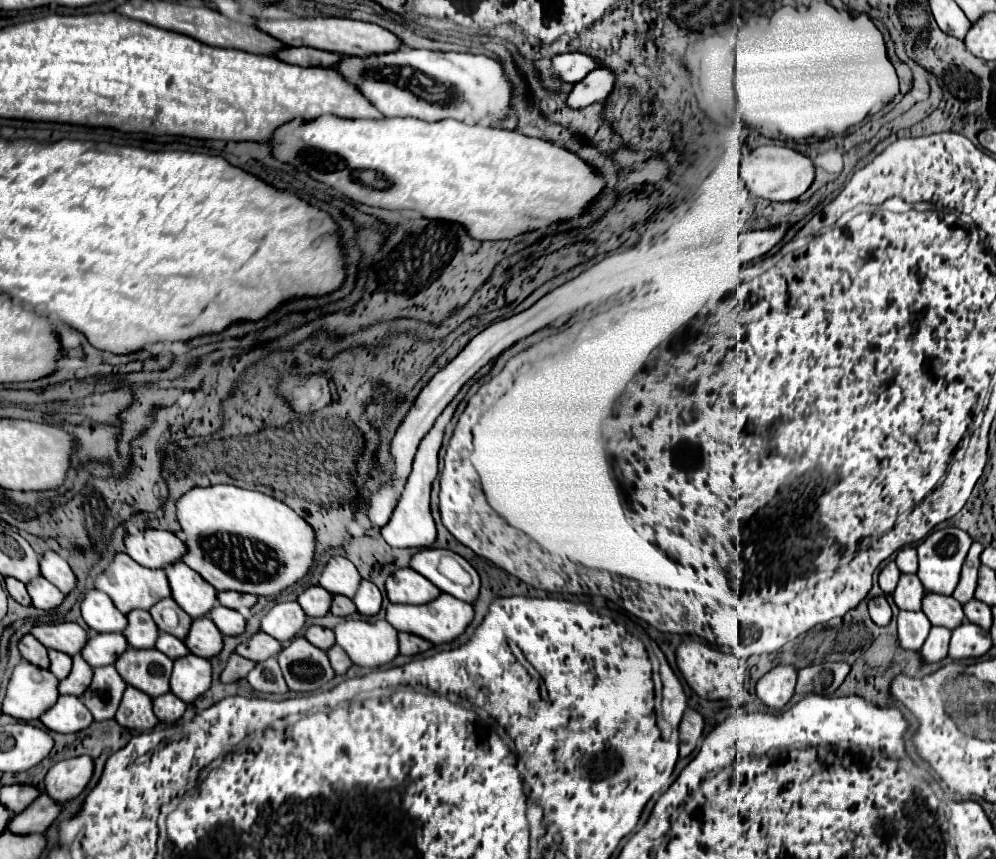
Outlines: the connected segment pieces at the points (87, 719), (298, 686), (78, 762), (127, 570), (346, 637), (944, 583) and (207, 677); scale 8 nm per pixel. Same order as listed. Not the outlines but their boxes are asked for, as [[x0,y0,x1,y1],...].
[[41,696,93,734],[279,636,335,694],[45,756,93,802],[95,552,171,614],[333,618,399,668],[917,528,971,596],[171,654,211,704]]

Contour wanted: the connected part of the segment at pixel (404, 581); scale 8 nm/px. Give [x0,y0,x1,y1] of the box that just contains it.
[387,568,441,604]

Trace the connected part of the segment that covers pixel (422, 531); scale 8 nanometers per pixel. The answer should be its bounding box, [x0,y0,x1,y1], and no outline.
[381,360,495,548]

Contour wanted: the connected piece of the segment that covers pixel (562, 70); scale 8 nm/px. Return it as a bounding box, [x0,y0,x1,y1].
[553,52,601,82]

